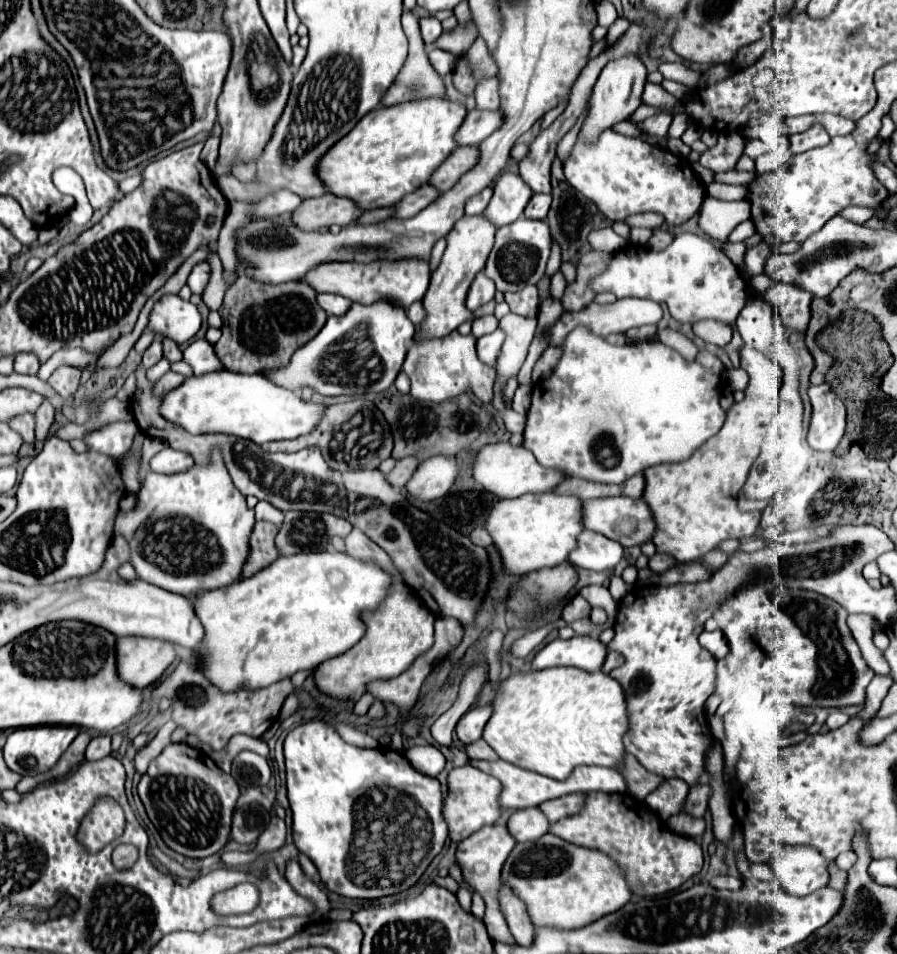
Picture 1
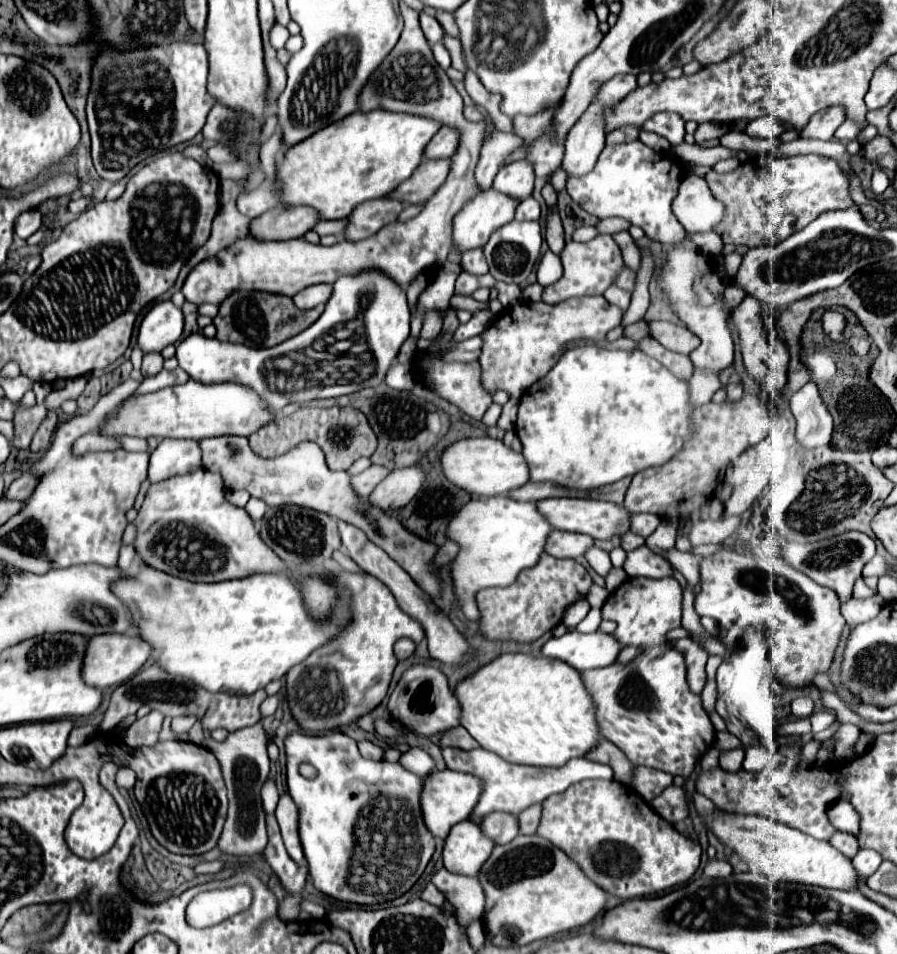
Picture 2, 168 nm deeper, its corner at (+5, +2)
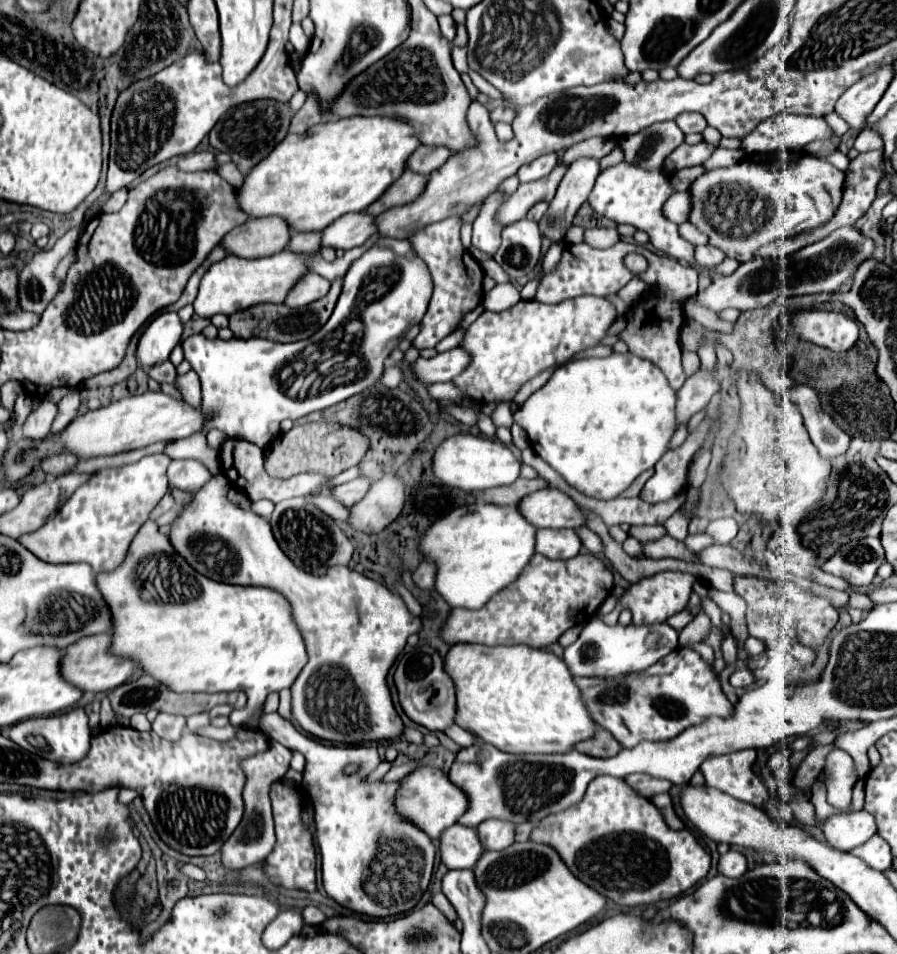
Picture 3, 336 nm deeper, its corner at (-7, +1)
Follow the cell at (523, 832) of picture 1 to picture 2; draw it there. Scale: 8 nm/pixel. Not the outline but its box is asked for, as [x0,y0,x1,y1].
[480,812,520,844]

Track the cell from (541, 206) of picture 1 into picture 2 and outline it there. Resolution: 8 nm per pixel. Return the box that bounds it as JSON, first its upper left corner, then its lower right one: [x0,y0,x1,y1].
[516,198,540,220]

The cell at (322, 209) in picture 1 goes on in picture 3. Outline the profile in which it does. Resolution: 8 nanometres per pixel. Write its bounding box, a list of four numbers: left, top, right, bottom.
[220,217,290,259]

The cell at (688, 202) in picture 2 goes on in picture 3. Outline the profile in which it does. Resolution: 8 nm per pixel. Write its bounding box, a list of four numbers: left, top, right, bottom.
[662,191,690,225]

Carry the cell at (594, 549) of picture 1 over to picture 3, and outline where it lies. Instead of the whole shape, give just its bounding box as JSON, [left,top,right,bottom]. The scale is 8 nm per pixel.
[536,529,580,559]

